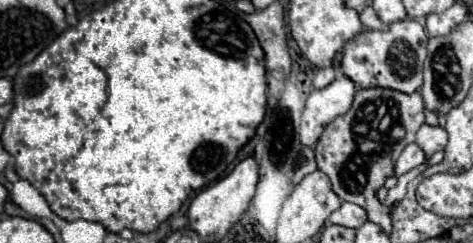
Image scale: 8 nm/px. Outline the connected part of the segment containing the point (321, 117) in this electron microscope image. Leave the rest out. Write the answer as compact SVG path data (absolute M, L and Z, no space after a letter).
M340 75L336 81L332 81L332 85L310 93L310 97L306 99L300 125L302 147L314 147L324 131L324 125L328 125L334 117L344 115L348 111L348 105L352 105L354 91L354 83L348 81L348 77Z

